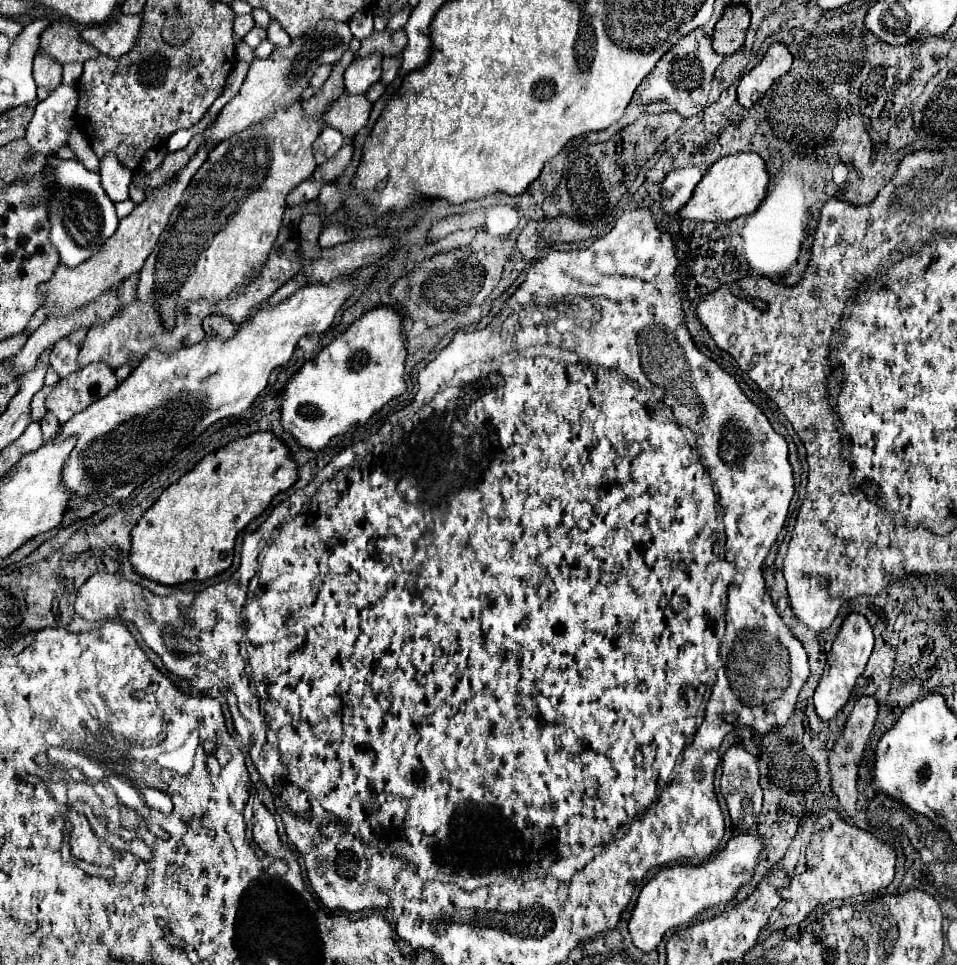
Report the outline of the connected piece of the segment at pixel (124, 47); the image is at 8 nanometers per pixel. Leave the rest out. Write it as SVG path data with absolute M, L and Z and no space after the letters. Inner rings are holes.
M117 14L103 24L95 24L81 30L81 40L95 46L99 54L105 54L109 58L119 58L133 48L139 36L139 26L141 26L141 16Z

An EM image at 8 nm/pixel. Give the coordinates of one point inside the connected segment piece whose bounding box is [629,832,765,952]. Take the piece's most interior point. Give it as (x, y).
(677, 894)

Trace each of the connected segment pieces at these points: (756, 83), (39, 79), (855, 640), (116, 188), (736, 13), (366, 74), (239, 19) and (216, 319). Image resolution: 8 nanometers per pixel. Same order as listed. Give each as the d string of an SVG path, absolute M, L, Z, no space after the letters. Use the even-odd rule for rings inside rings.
M771 44L763 60L755 68L745 72L737 84L737 98L741 106L751 108L767 92L767 88L791 68L791 62L793 56L785 44Z
M43 56L35 58L35 64L33 64L35 84L39 88L45 88L47 92L53 92L61 84L61 70L63 66L59 66L51 58L43 58Z
M855 612L849 614L845 618L835 642L833 642L823 678L821 678L821 682L815 690L815 710L817 710L817 716L821 720L833 720L835 714L847 704L857 678L865 670L865 664L871 656L871 650L873 650L873 630L871 630L867 618L861 616L861 614L855 614Z
M107 152L99 160L99 164L101 164L99 166L101 184L103 184L105 192L109 194L109 198L113 202L121 202L121 200L129 198L129 184L133 180L133 174L111 152Z
M729 4L721 20L715 24L713 50L727 56L737 52L745 42L745 32L749 28L749 10L745 4Z
M371 54L367 58L353 60L351 66L345 70L345 90L349 94L365 94L371 84L379 82L381 78L381 54Z
M243 14L243 16L235 16L235 24L233 30L237 34L237 38L243 38L251 28L253 28L253 16L251 14Z
M209 314L205 320L203 320L203 328L207 332L207 336L219 336L219 338L231 338L235 332L237 332L237 324L227 320L225 316L219 316L219 314Z

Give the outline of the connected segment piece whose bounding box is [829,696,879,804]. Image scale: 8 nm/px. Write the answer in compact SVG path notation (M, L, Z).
M861 696L855 702L853 712L849 714L849 720L845 724L845 730L843 730L841 738L837 740L837 744L829 752L831 786L833 786L833 792L837 794L841 804L855 804L857 802L857 772L859 772L859 764L863 760L867 738L869 738L869 734L873 730L873 724L877 720L877 710L879 710L879 706L877 706L877 700L873 696Z

